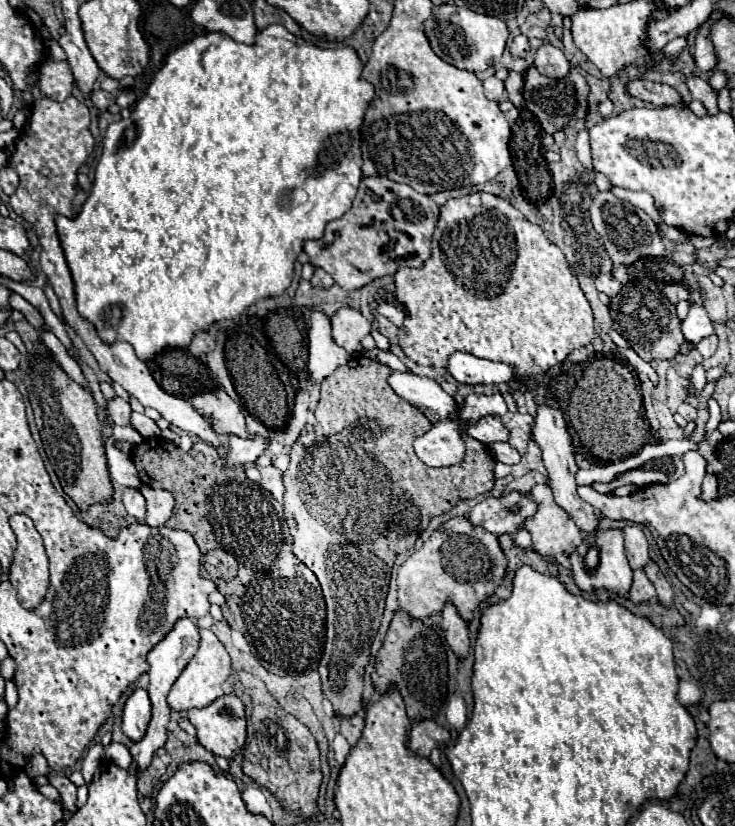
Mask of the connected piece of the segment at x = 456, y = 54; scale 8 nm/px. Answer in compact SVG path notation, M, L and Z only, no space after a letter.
M458 5L434 7L434 15L424 23L424 29L434 53L440 59L444 59L446 63L458 69L466 69L474 73L482 73L488 67L496 65L502 57L508 39L508 29L502 19L480 15Z

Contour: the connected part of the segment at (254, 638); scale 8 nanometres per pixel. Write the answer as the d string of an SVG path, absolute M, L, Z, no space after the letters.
M146 439L142 441L134 451L132 451L132 461L138 469L138 477L142 483L150 485L152 489L166 489L174 495L176 499L176 505L172 509L172 517L168 521L168 527L170 529L182 529L182 531L188 531L196 545L200 547L202 555L204 555L204 569L208 571L208 579L212 579L218 587L218 591L226 597L226 605L222 605L222 611L224 611L224 619L228 621L228 625L232 629L238 629L246 641L252 645L254 649L254 655L258 657L258 661L270 671L270 673L276 673L280 675L280 671L284 671L286 675L298 675L298 673L306 673L306 671L312 671L312 669L318 669L318 661L322 657L322 649L324 649L324 639L326 639L326 605L324 605L324 595L322 595L322 589L320 589L320 583L316 579L316 575L292 553L292 535L288 531L288 525L286 525L286 519L284 519L284 513L282 513L282 505L270 495L266 493L262 487L258 485L252 485L244 473L244 469L236 469L232 465L226 465L220 455L216 453L216 449L212 445L206 445L204 441L198 441L194 443L194 447L186 453L182 451L180 447L174 447L172 443L164 441L164 439Z

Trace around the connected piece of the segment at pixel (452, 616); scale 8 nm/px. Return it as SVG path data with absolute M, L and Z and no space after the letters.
M446 605L442 611L442 631L444 637L448 641L448 645L452 647L454 655L458 659L464 659L468 655L470 649L470 639L468 639L468 627L462 621L462 617L456 613L454 605Z

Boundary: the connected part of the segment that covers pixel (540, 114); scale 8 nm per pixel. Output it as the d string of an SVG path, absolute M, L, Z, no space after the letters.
M528 67L526 73L524 73L522 95L524 95L526 109L536 117L536 121L540 123L540 127L546 133L560 131L574 117L586 117L588 83L586 83L586 79L576 69L572 69L568 73L568 77L564 77L564 79L548 79L548 77L540 75L534 67Z

